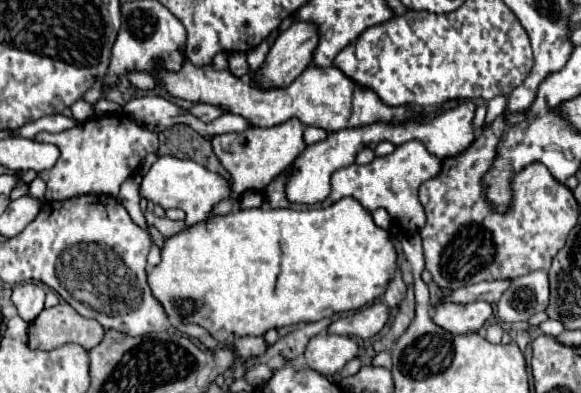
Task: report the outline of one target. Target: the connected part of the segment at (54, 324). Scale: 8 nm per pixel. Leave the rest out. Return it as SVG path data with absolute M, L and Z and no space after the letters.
M67 302L45 308L29 326L29 346L53 350L63 344L79 344L85 350L95 348L105 336L105 328L91 318L79 316Z

